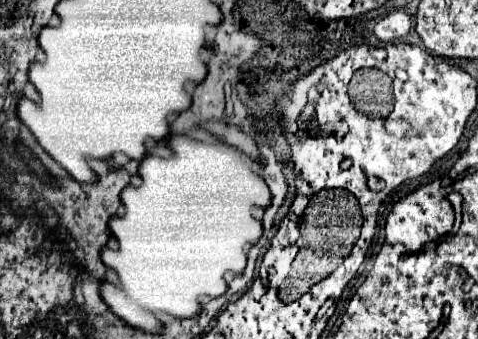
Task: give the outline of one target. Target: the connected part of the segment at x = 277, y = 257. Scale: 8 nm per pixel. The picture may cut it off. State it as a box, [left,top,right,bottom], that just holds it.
[259,215,300,278]

